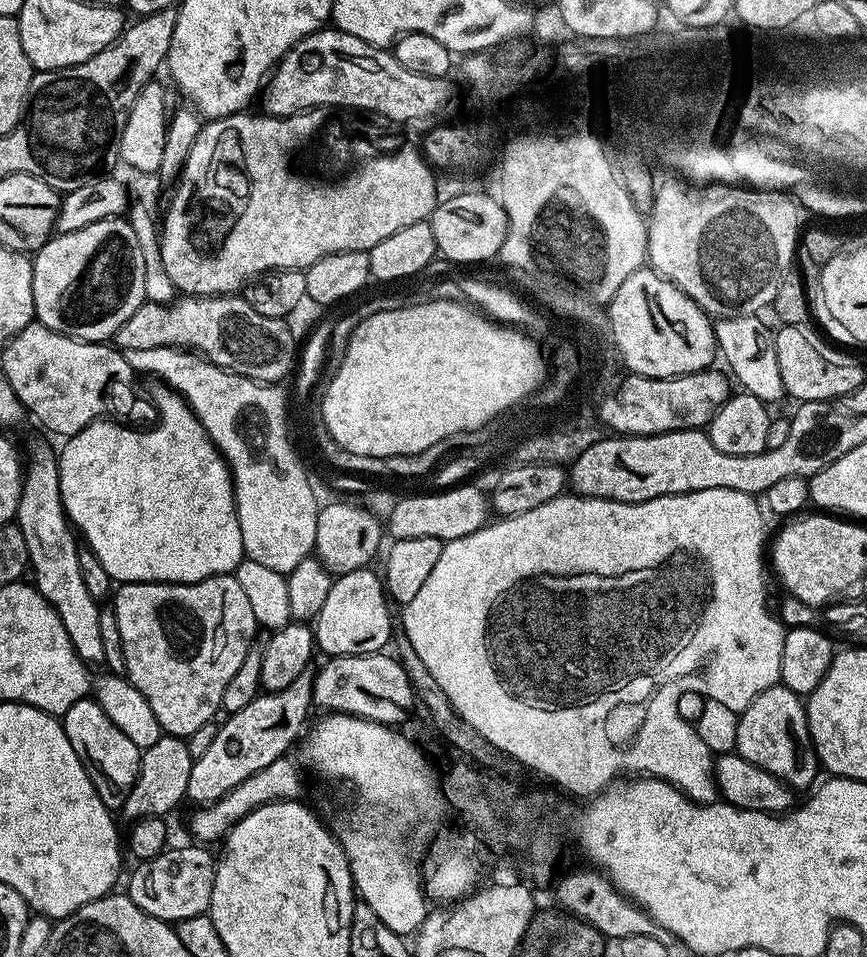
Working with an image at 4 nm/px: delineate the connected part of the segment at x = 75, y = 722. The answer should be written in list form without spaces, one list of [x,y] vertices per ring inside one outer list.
[[[85,698],[74,702],[74,706],[64,712],[62,723],[66,738],[70,738],[70,746],[74,746],[74,754],[78,754],[94,790],[98,790],[98,798],[102,798],[109,810],[123,809],[134,786],[134,778],[138,778],[142,750],[134,746],[134,742],[130,742],[130,738],[126,738],[126,734],[122,734],[114,722],[110,722],[95,699]]]

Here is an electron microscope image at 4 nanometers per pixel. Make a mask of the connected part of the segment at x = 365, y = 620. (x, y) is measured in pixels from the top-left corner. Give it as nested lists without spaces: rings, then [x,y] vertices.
[[[371,567],[359,568],[333,579],[330,594],[326,594],[322,610],[314,617],[314,644],[319,651],[321,648],[325,652],[325,657],[369,656],[391,641],[394,629],[388,613],[390,600],[383,579],[372,571]]]

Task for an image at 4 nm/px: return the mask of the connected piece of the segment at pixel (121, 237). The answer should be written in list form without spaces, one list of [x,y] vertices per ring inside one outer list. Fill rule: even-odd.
[[[124,218],[99,220],[90,226],[82,226],[82,230],[61,232],[53,237],[37,250],[32,260],[32,311],[35,319],[50,330],[73,336],[75,340],[104,342],[115,337],[118,326],[122,326],[122,322],[126,322],[126,318],[130,318],[130,314],[134,314],[134,310],[138,310],[146,300],[146,266],[139,264],[140,252],[132,246],[136,240],[129,221]],[[123,252],[133,265],[120,264],[119,256]]]

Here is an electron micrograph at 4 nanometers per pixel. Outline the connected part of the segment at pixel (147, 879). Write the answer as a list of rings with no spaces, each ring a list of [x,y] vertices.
[[[175,846],[169,847],[164,849],[162,852],[159,853],[155,858],[139,861],[134,867],[136,867],[128,882],[128,888],[126,888],[126,894],[131,898],[136,906],[139,909],[143,910],[144,913],[150,914],[152,917],[156,917],[159,920],[166,921],[167,924],[171,924],[173,926],[177,924],[181,924],[183,920],[186,918],[194,918],[195,916],[202,916],[207,913],[208,907],[210,906],[210,894],[214,890],[214,874],[216,873],[216,862],[217,857],[215,855],[212,856],[210,853],[207,852],[207,847],[204,846],[196,846],[200,848],[175,848]]]

